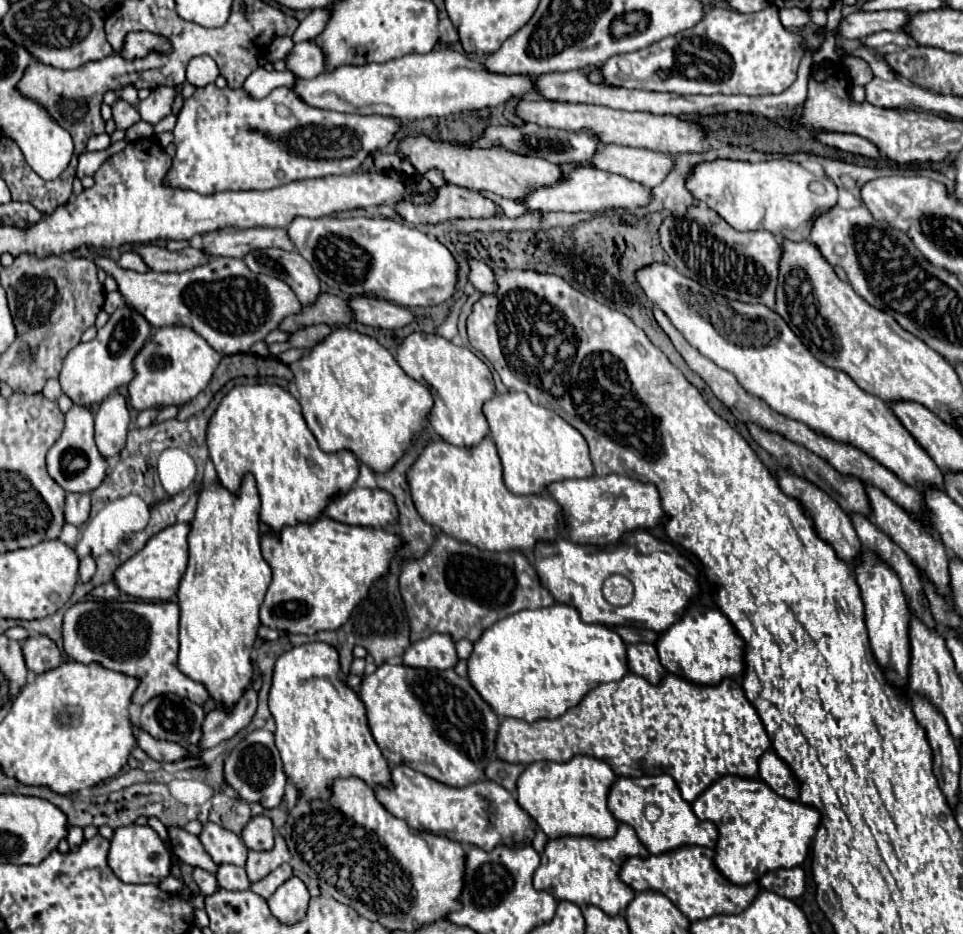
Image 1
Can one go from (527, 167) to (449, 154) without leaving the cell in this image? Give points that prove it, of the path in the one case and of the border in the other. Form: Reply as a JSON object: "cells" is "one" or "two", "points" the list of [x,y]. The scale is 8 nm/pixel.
{"cells":"one","points":[[488,164]]}

